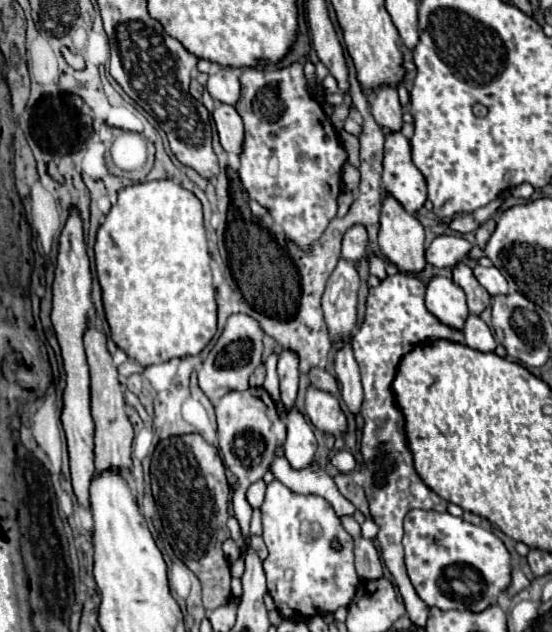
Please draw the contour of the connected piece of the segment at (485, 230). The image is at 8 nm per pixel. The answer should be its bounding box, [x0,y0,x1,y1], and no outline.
[475,219,495,249]

